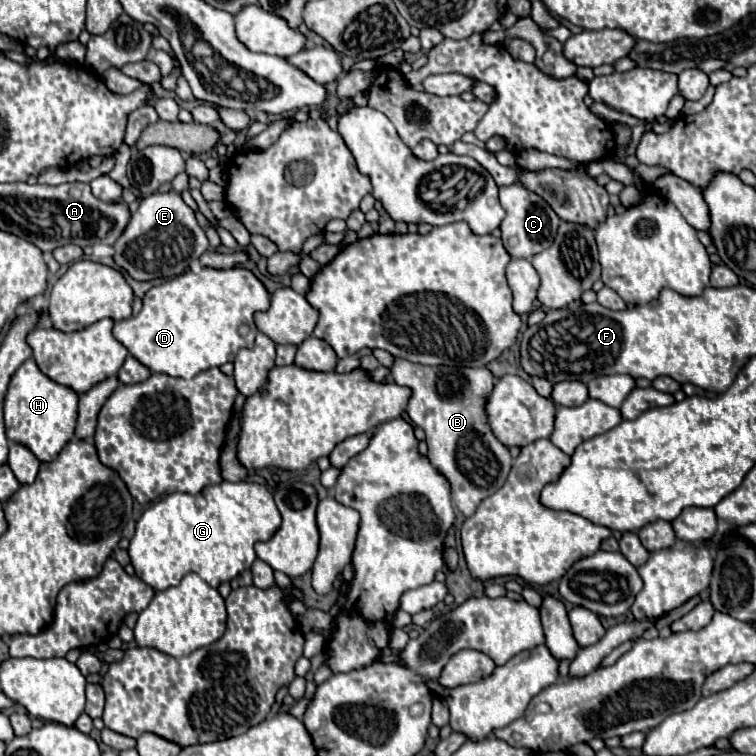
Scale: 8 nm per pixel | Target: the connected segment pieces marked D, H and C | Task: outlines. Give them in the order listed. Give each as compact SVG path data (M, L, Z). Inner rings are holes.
M202 268L200 274L184 272L160 286L152 286L142 302L144 306L140 314L114 324L116 340L120 340L128 352L152 372L162 372L178 378L194 378L202 370L232 362L240 348L254 344L258 330L254 326L252 314L270 306L270 294L264 284L246 268ZM240 328L246 328L248 334L240 334Z
M28 358L14 372L4 400L4 422L10 440L30 448L40 462L50 462L74 436L74 408L78 408L78 394L64 384L56 384L40 372L36 362Z
M518 184L502 186L500 188L500 204L506 210L506 218L500 224L502 242L512 258L530 260L534 254L552 246L552 240L556 238L556 230L560 226L560 218L538 194L526 190Z

